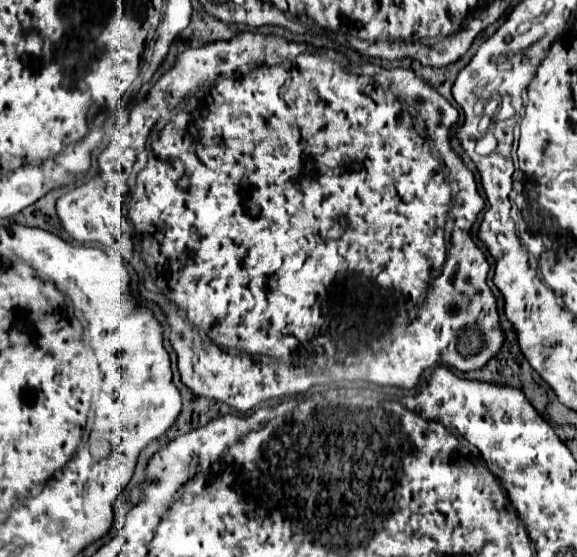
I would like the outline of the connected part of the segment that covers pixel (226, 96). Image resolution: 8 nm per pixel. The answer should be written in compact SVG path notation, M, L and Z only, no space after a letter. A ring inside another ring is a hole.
M242 32L232 41L216 41L216 43L208 43L206 47L180 53L174 69L170 69L159 78L156 85L150 89L148 97L133 105L130 121L126 123L128 129L120 127L114 133L110 145L98 155L100 173L96 177L92 177L90 181L78 185L68 195L62 195L58 199L56 211L58 211L60 221L64 223L64 229L76 241L98 241L98 243L110 247L110 245L120 245L120 237L128 237L128 241L132 241L130 223L134 225L136 239L140 241L140 247L142 247L142 253L140 253L142 261L146 263L148 273L154 279L154 283L158 285L160 293L170 301L170 303L158 303L158 305L166 313L168 323L172 327L170 343L178 355L178 371L182 377L182 383L186 387L190 387L196 395L228 403L230 407L244 411L244 413L254 409L260 401L266 401L272 397L284 397L284 395L298 395L298 393L308 391L312 385L334 383L334 381L360 379L360 381L370 381L376 385L394 385L394 387L414 389L426 369L438 365L440 361L446 363L446 357L452 357L452 355L456 357L454 339L458 339L458 331L464 331L464 329L480 331L486 347L484 347L484 351L480 351L480 355L474 355L474 359L480 359L480 365L486 365L488 359L492 359L500 351L504 337L502 337L500 323L498 323L496 299L494 299L490 287L486 285L486 275L488 275L490 265L486 261L486 255L474 245L474 241L470 239L470 233L468 233L470 217L474 217L474 213L482 211L484 201L476 191L474 175L466 169L466 165L460 161L460 157L452 151L450 139L448 139L450 129L456 127L458 111L442 95L438 95L438 91L434 91L430 85L426 85L422 79L414 77L412 73L396 75L392 71L392 77L386 81L380 81L380 79L368 77L368 75L354 75L354 73L348 73L346 69L338 67L336 61L322 57L320 53L300 53L300 51L308 49L304 45L288 45L290 49L286 49L286 43L282 43L282 41L284 39L280 39L280 43L278 43L276 37L268 37L268 41L264 41L259 33ZM191 91L194 91L194 99L190 99L184 109L174 113L174 117L164 127L160 137L152 143L152 153L148 157L148 165L144 171L138 173L136 189L132 191L132 195L128 199L128 177L132 173L138 153L142 153L146 149L148 135L156 127L160 107L166 107L169 112L176 110L189 98ZM402 103L410 105L412 111L416 111L416 115L406 113L402 109ZM432 151L436 151L440 159L436 159L432 155ZM446 173L450 177L450 183L452 181L458 183L458 191L454 191L454 193L450 191ZM124 203L128 203L128 219L124 219ZM446 213L454 221L450 249L446 249L444 239L442 239ZM240 353L268 355L268 357L274 357L280 361L248 361L248 357L240 357Z

